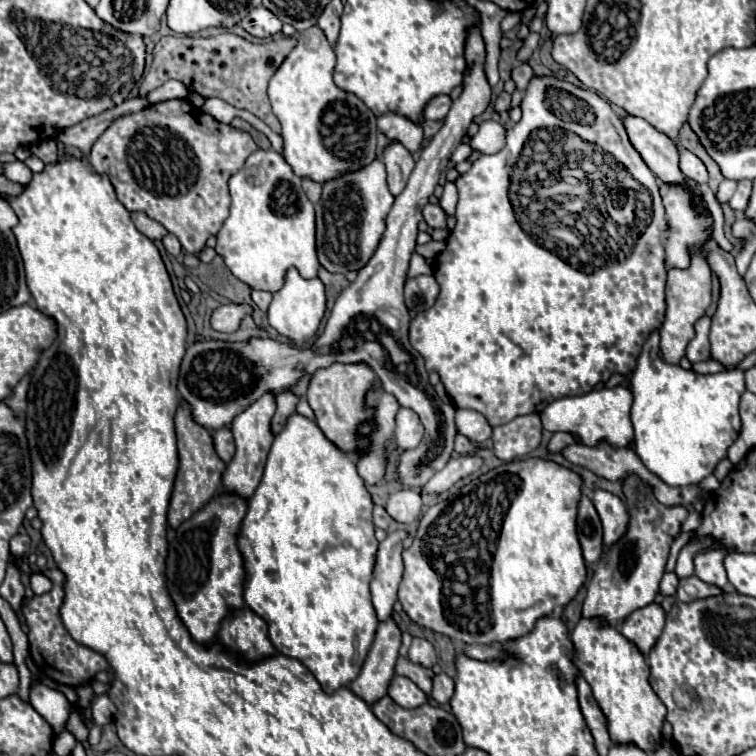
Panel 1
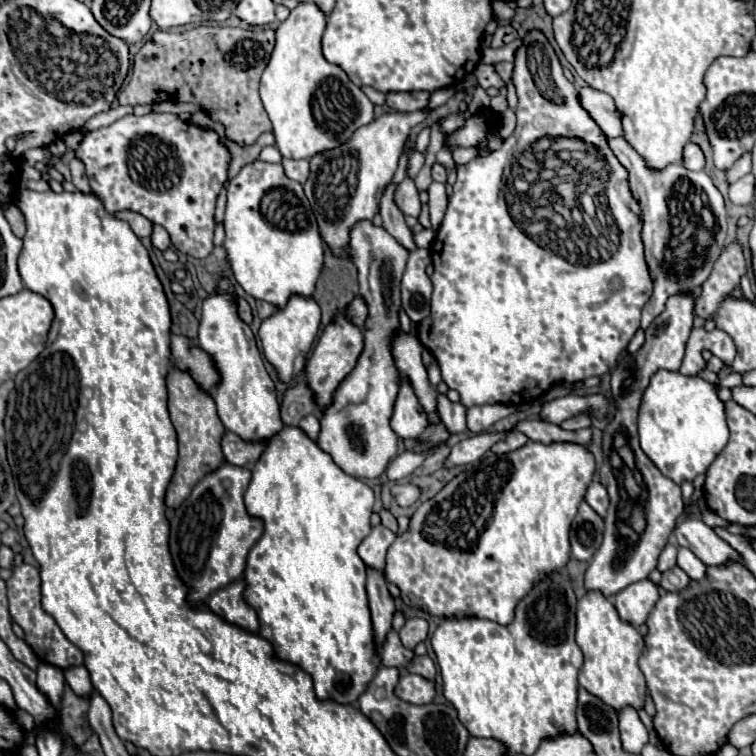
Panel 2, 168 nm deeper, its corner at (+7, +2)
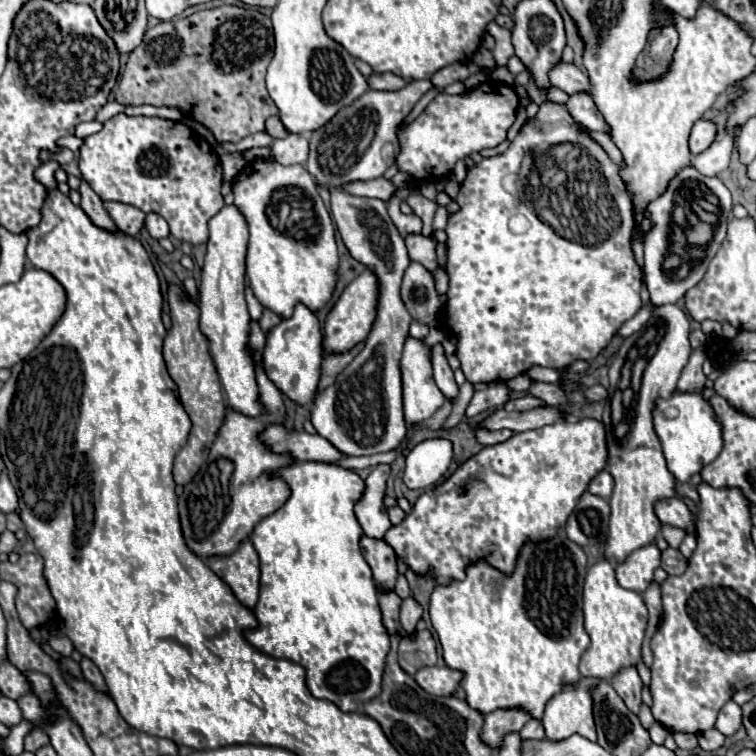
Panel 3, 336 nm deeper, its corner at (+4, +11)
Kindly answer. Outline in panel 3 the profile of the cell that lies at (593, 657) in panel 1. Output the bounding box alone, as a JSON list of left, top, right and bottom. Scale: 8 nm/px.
[580,560,648,680]

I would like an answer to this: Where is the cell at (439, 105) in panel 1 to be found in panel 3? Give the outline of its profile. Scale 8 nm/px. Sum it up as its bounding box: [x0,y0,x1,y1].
[368,72,406,90]

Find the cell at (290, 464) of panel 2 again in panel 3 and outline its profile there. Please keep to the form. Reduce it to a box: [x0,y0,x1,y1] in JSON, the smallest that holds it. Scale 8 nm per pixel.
[246,462,390,712]

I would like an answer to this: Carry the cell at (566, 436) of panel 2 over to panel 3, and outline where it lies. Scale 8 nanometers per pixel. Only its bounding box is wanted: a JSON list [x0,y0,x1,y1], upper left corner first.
[506,394,542,410]

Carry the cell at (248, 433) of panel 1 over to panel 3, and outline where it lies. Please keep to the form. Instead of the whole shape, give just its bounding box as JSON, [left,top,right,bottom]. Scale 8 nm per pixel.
[200,204,262,416]

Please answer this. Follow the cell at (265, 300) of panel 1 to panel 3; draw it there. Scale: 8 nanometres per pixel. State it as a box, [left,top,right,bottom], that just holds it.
[260,310,282,334]

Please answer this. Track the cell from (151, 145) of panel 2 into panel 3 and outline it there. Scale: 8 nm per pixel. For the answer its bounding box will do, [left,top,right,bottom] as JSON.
[80,114,224,244]

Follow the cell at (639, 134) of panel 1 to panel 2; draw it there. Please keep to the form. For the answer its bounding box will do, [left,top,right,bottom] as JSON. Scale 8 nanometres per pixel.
[579,87,623,137]

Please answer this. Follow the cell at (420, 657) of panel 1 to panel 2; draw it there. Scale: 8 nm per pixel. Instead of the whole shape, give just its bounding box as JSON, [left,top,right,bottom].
[399,619,427,651]

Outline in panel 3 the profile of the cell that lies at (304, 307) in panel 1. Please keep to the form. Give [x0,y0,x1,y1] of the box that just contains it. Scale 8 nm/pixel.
[264,304,324,406]

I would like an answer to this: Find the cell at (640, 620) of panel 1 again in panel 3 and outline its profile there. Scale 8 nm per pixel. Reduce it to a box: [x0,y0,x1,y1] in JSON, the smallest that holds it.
[616,544,660,592]

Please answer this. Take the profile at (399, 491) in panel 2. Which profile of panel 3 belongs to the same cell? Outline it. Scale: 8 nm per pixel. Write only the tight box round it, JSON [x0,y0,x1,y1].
[404,438,452,490]

